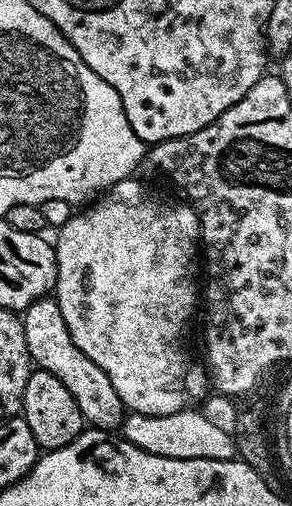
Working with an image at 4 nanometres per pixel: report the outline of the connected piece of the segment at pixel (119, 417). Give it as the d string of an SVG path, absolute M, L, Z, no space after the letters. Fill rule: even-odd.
M51 296L38 299L31 307L23 310L22 320L24 334L26 335L26 347L28 354L32 356L32 364L36 369L44 369L78 403L78 411L82 411L85 422L93 429L105 431L119 430L123 426L126 410L122 399L118 399L118 391L114 391L114 383L106 376L106 371L90 359L90 355L82 355L78 351L78 343L70 339L70 331L66 327L66 319L62 319L62 311L58 303Z

